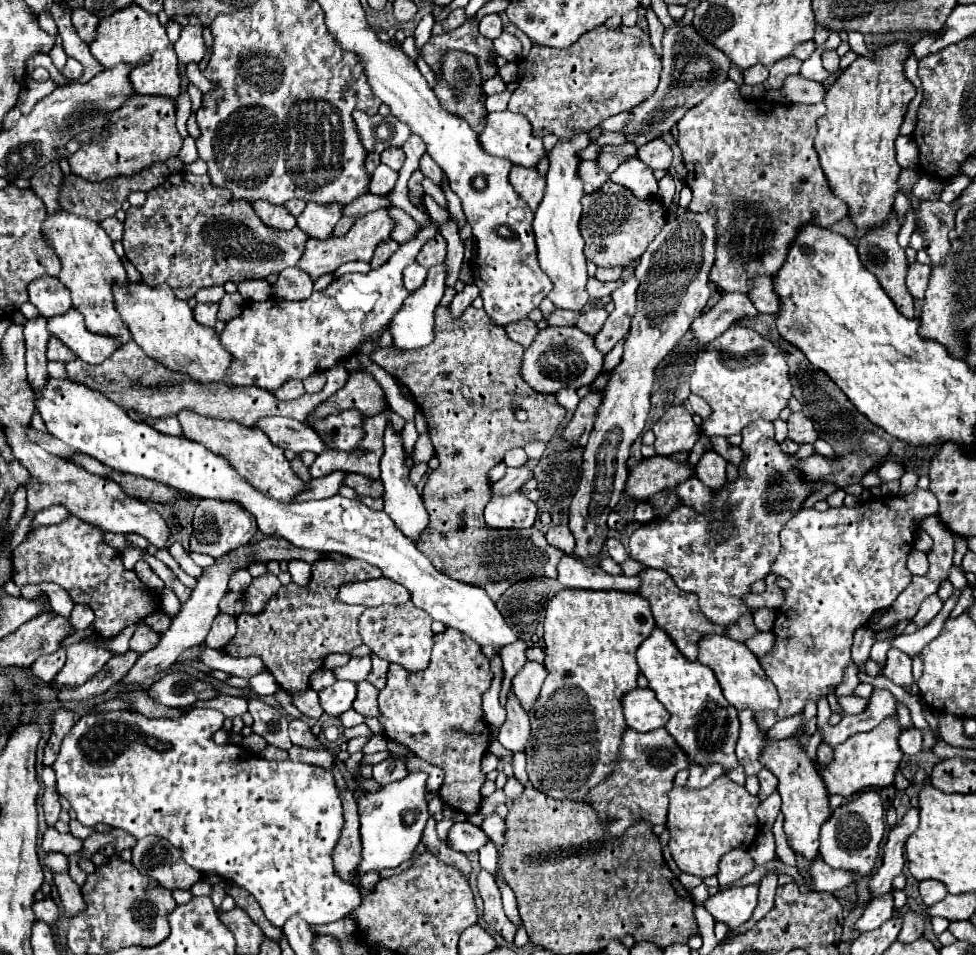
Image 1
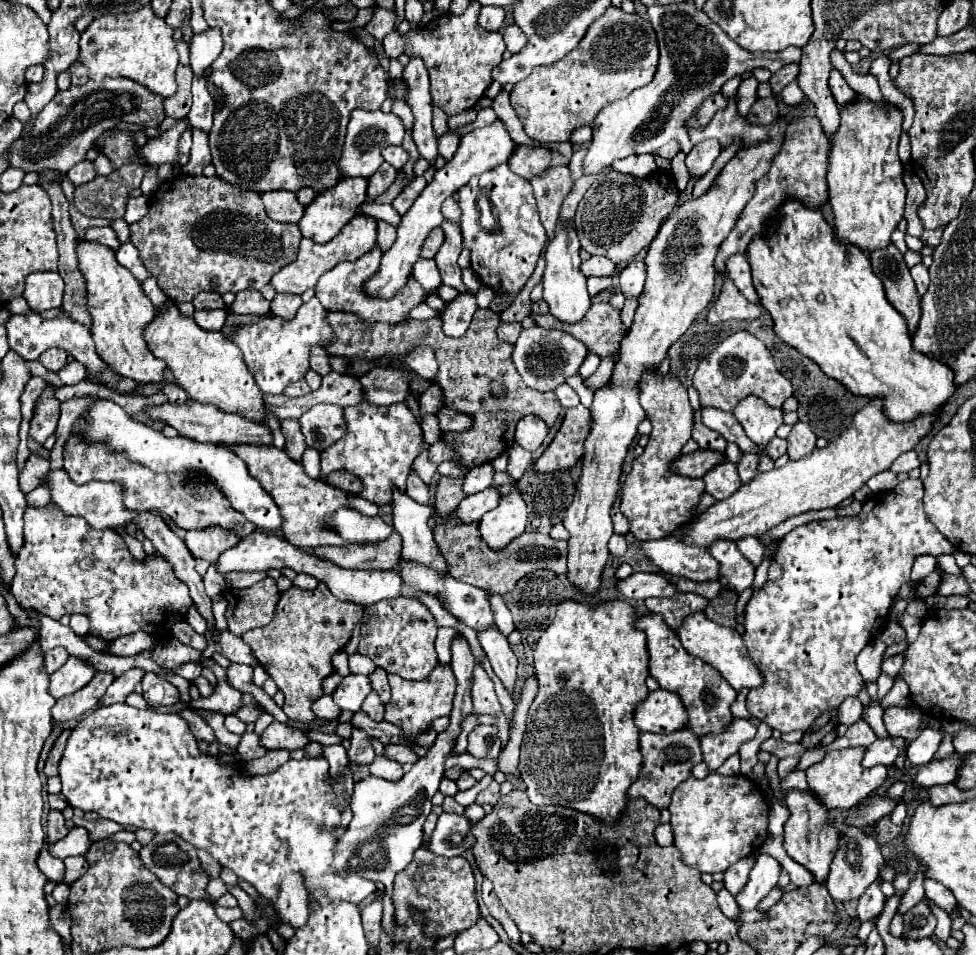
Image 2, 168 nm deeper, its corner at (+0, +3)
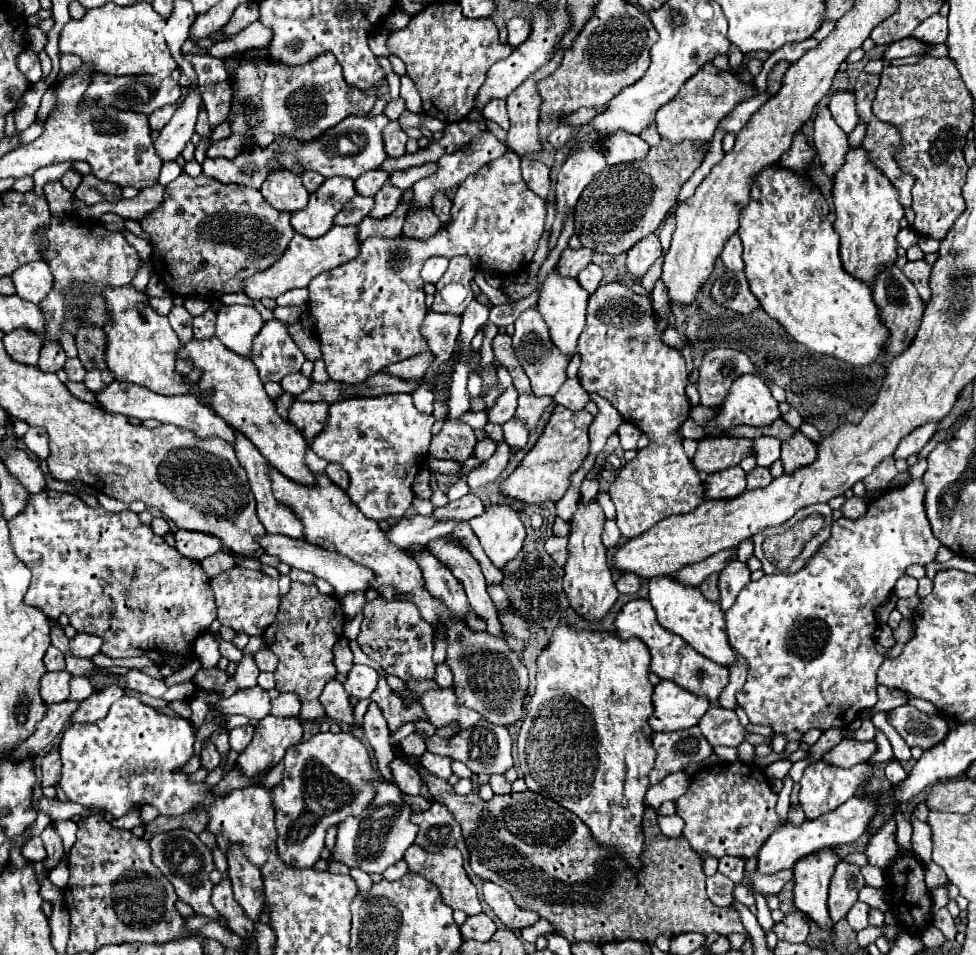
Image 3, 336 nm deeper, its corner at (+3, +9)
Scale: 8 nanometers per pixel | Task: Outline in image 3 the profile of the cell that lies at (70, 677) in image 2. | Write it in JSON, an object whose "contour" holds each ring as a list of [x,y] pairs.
{"contour":[[[67,670],[45,672],[43,678],[41,678],[41,694],[43,694],[43,700],[47,704],[67,700],[69,694],[71,694],[71,680],[73,680],[73,674],[67,672]]]}

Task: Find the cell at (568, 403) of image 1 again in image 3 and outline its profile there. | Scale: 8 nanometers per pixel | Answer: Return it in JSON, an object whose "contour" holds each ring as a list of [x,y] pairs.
{"contour":[[[575,378],[575,380],[565,380],[565,384],[559,388],[559,392],[555,394],[555,398],[553,398],[557,404],[561,404],[561,406],[565,406],[565,408],[571,408],[571,410],[575,410],[575,412],[579,412],[579,410],[583,410],[583,406],[589,402],[589,396],[587,396],[587,392],[583,390],[583,386],[581,386],[581,382]]]}

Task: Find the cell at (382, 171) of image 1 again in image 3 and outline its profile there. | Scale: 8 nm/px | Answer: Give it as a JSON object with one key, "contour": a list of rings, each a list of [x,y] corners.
{"contour":[[[379,168],[369,170],[367,174],[363,174],[363,178],[355,180],[355,190],[361,196],[375,196],[387,178],[389,178],[389,174],[385,170],[379,170]]]}

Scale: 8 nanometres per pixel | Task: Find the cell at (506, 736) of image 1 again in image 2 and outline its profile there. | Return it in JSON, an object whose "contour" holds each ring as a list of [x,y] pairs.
{"contour":[[[488,626],[484,630],[478,630],[478,642],[484,648],[486,656],[490,658],[496,676],[504,682],[506,690],[512,692],[514,680],[516,680],[518,658],[514,656],[506,636],[498,630],[498,626]]]}

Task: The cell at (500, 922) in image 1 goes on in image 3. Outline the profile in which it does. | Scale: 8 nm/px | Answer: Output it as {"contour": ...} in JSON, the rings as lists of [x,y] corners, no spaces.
{"contour":[[[483,882],[483,898],[485,902],[491,906],[491,910],[497,914],[497,918],[509,928],[509,930],[515,930],[515,932],[521,932],[523,928],[529,928],[533,926],[539,916],[535,912],[529,912],[529,910],[521,910],[511,894],[507,890],[503,890],[501,886],[493,884],[493,882]]]}

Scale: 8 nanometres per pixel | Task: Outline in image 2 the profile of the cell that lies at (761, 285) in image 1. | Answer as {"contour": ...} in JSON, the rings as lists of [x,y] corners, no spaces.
{"contour":[[[734,254],[726,260],[726,276],[734,280],[734,284],[738,286],[738,290],[750,300],[750,302],[758,302],[758,294],[752,286],[752,270],[748,260],[742,254]]]}

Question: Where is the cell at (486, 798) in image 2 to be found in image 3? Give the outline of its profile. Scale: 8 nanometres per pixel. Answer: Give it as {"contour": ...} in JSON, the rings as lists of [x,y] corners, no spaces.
{"contour":[[[501,774],[491,776],[489,778],[489,784],[491,784],[491,788],[493,788],[495,794],[507,794],[507,792],[511,792],[511,784]]]}

